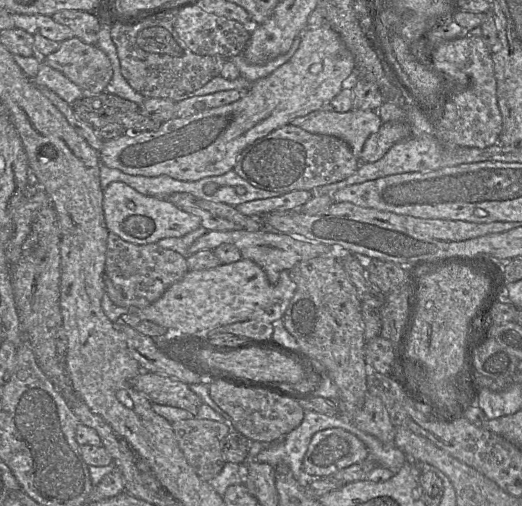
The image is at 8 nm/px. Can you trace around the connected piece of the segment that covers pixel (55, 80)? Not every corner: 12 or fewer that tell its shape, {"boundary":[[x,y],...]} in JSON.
{"boundary":[[41,61],[33,81],[70,105],[85,93],[64,74]]}

